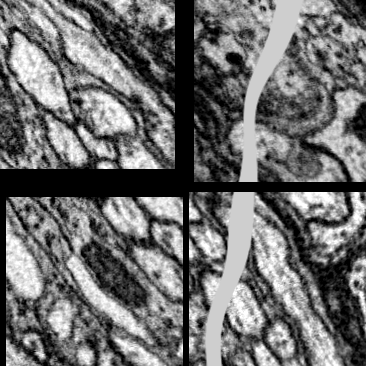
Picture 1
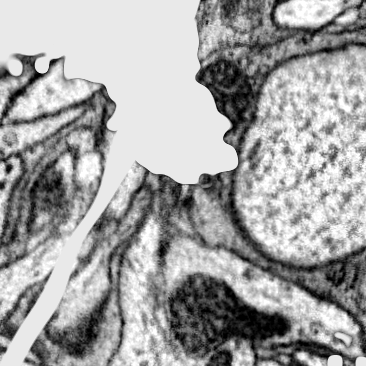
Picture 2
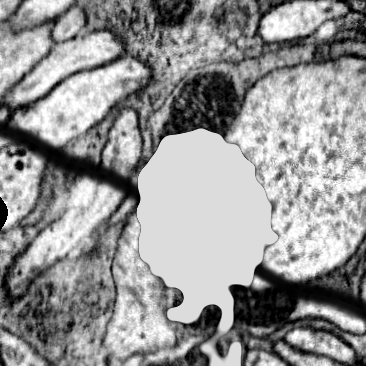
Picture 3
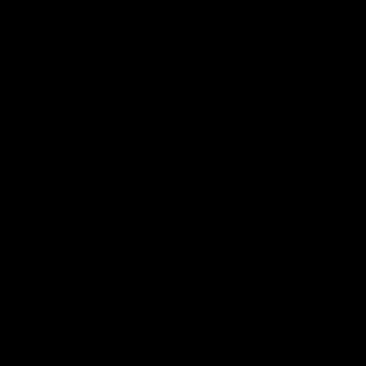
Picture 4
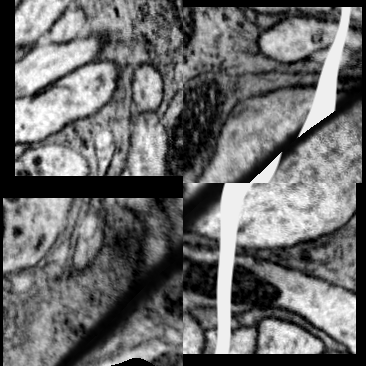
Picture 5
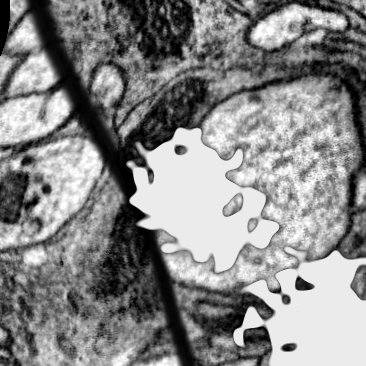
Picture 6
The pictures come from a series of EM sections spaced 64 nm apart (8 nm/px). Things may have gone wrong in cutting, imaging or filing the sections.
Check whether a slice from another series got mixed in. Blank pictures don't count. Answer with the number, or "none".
1

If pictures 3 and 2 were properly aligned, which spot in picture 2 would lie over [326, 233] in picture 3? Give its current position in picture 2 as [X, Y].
[350, 218]

